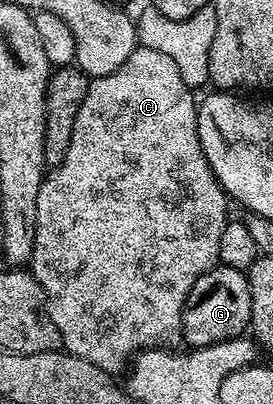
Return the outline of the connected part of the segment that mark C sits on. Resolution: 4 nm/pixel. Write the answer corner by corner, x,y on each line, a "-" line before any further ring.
138,46
113,73
107,73
90,82
87,97
83,97
83,105
79,105
79,113
75,117
75,129
71,129
71,145
67,145
67,153
61,164
46,174
37,194
37,224
31,270
45,295
47,313
51,321
55,321
55,329
59,329
64,350
70,355
91,361
91,365
108,371
114,377
120,376
120,371
122,370
122,374
138,353
172,344
169,342
178,338
181,314
185,308
187,293
191,293
191,285
195,285
195,281
199,281
203,273
219,263
219,237
230,214
230,204
201,148
197,132
199,103
196,98
193,100
193,95
194,92
179,75
178,66
167,54

